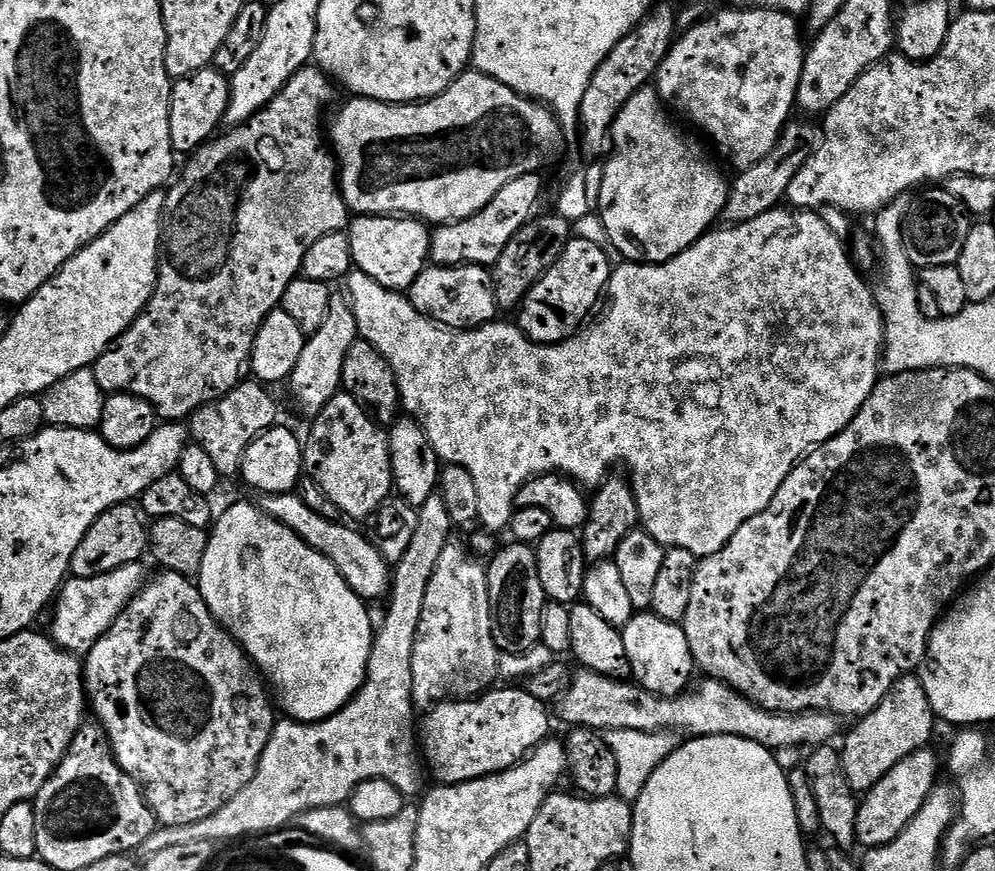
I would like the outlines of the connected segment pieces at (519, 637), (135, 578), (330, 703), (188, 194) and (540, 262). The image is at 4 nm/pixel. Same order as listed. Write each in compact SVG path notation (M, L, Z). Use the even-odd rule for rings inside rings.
M512 542L509 545L509 548L501 547L491 557L490 563L492 565L490 563L487 565L488 597L490 598L490 610L492 611L492 632L496 635L497 649L501 653L518 654L519 652L530 650L535 644L540 643L542 610L546 603L546 597L542 590L542 578L538 578L535 547L519 542Z
M143 563L118 566L110 574L98 574L94 578L72 576L61 584L54 600L56 613L52 616L52 641L60 648L81 658L106 634L115 620L124 612L124 607L140 593L146 583Z
M255 503L252 504L232 504L221 516L219 513L208 538L206 558L202 558L198 587L206 606L212 611L213 618L224 625L226 631L236 639L236 643L248 653L249 660L256 665L262 673L263 679L270 685L278 704L278 699L280 699L281 706L288 711L285 713L293 720L299 720L305 724L314 724L318 720L333 716L338 710L346 707L356 695L357 690L364 685L364 676L368 672L368 659L370 658L374 635L368 617L369 605L361 600L357 592L350 590L350 586L342 578L342 574L338 574L336 567L323 554L311 548L302 537L291 532L286 525L279 524L273 516L268 516Z
M318 66L299 68L290 78L290 82L286 82L283 90L265 108L258 110L258 114L250 117L245 124L229 127L225 136L217 135L191 153L189 160L192 161L184 168L184 180L177 179L167 189L164 197L164 229L160 232L160 266L156 269L156 288L152 292L150 302L138 314L136 321L98 357L92 368L94 378L104 393L125 392L137 396L150 402L150 406L154 406L161 421L184 422L202 405L230 394L230 390L234 390L241 382L249 379L252 371L252 351L254 342L258 338L258 330L264 319L274 309L283 305L286 286L290 286L290 282L294 282L301 275L310 246L314 246L314 242L318 242L318 238L326 234L345 231L350 223L350 209L340 190L338 161L326 143L325 133L324 136L320 133L320 107L331 102L332 88L334 89L334 84L328 73Z
M540 214L529 220L526 226L522 226L522 230L518 230L518 234L514 234L514 238L510 238L498 262L491 265L496 307L501 313L508 312L511 308L512 311L519 309L529 290L542 279L546 270L550 270L550 266L554 266L554 262L558 262L568 241L573 239L573 221L562 218L559 214L551 215Z

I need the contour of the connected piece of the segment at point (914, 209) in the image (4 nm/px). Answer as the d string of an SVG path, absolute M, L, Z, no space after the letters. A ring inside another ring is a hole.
M940 186L924 191L919 193L921 196L917 200L911 201L908 215L904 218L904 255L917 270L955 264L962 254L962 246L966 246L966 234L970 234L974 223L965 204L954 198L954 194Z

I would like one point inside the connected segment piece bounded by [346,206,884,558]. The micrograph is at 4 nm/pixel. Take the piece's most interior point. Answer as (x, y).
(711, 376)

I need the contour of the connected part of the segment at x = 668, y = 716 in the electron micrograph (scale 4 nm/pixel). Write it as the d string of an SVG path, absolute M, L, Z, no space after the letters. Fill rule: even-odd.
M587 670L577 673L577 676L575 673L571 677L570 686L564 691L564 695L555 701L554 709L560 715L561 722L568 724L567 726L589 728L599 734L614 730L675 730L680 734L689 732L687 735L692 738L737 736L769 750L800 748L803 744L808 744L809 749L828 746L835 741L832 739L836 735L841 735L841 717L833 716L831 712L771 712L754 701L747 700L738 690L720 680L704 678L700 685L697 683L679 696L659 696L628 680L615 680Z

